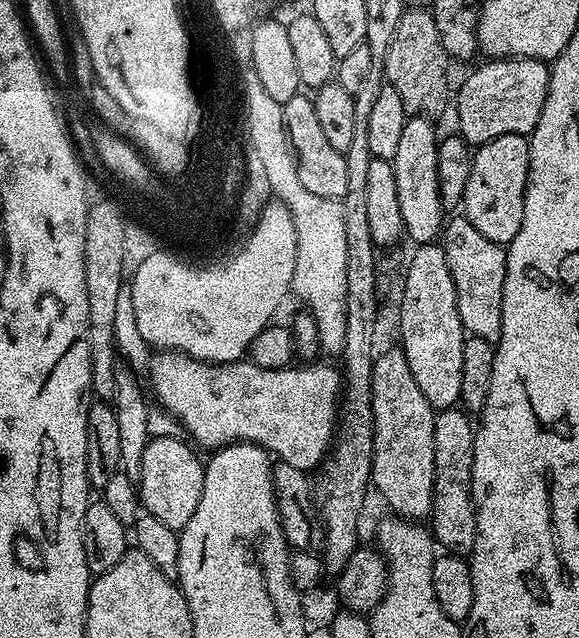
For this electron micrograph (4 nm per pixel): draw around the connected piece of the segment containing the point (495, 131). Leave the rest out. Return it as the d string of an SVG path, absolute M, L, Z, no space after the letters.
M530 57L489 59L465 77L461 90L456 90L456 132L470 147L486 145L499 135L528 135L532 133L549 90L550 66Z

